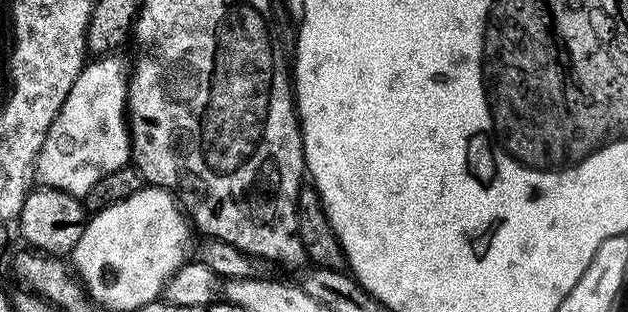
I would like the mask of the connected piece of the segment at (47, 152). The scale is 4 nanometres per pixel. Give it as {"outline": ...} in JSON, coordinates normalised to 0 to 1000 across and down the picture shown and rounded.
{"outline":[[[162,176],[132,208],[61,487],[57,580],[131,638],[167,567],[209,526],[204,397],[204,208],[188,176]]]}

